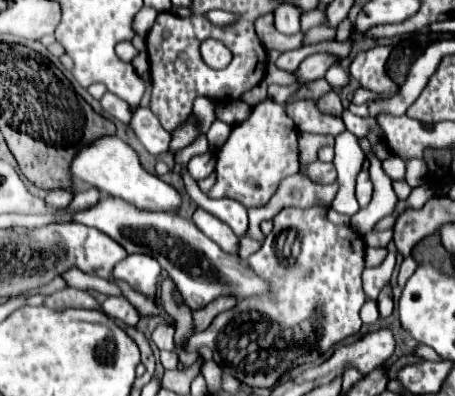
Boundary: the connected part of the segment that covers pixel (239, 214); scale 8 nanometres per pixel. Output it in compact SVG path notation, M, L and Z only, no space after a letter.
M184 177L184 185L186 185L186 193L196 201L198 207L202 207L204 211L222 219L238 237L242 237L246 233L248 213L246 213L246 207L242 203L238 203L234 199L210 199L208 195L204 195L200 191L196 181L190 177Z

